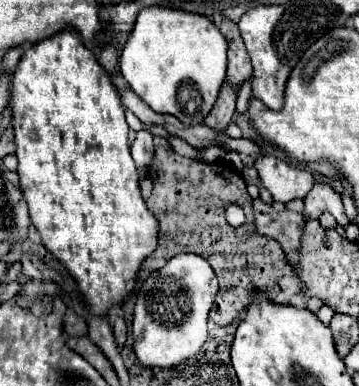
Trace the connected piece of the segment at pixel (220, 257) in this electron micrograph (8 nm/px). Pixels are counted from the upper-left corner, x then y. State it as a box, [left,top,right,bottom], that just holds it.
[143,136,287,326]

